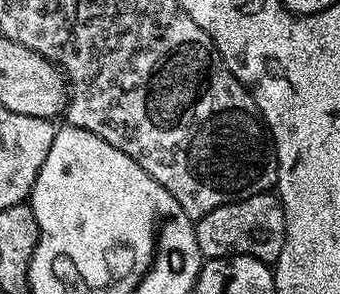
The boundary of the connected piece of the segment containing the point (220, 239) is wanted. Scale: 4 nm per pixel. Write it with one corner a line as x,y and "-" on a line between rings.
275,193
244,195
234,201
220,202
218,205
212,206
211,210
202,212
194,220
194,224
197,249
204,260
224,259
230,255
251,255
255,259
274,261
278,259
281,249
285,245
285,213
279,196

